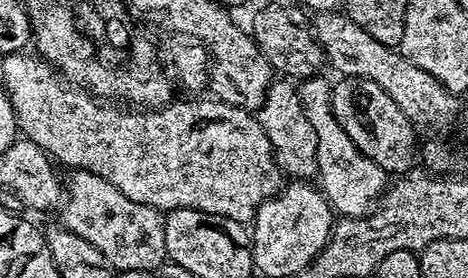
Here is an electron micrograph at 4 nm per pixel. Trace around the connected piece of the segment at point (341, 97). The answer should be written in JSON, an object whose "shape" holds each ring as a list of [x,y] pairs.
{"shape":[[[341,77],[339,81],[332,88],[332,111],[346,136],[350,136],[358,149],[389,175],[400,176],[411,171],[408,169],[412,161],[418,158],[418,130],[406,112],[402,112],[402,108],[398,108],[398,104],[394,104],[394,100],[370,80]]]}

